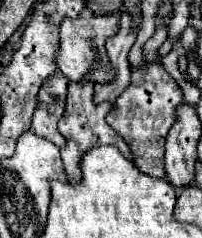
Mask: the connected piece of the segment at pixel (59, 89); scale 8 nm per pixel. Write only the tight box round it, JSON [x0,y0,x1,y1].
[31,75,69,145]

